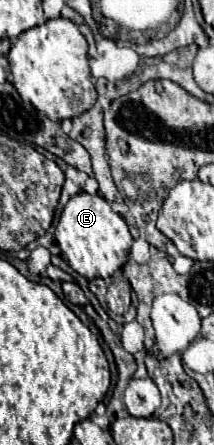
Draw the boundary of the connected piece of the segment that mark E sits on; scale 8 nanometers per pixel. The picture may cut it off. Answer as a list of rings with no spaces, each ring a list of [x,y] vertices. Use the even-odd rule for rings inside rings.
[[[79,192],[67,202],[61,212],[59,224],[55,228],[55,242],[75,272],[89,280],[97,276],[107,280],[127,262],[133,238],[123,216],[113,212],[111,204],[103,200],[103,196]]]

